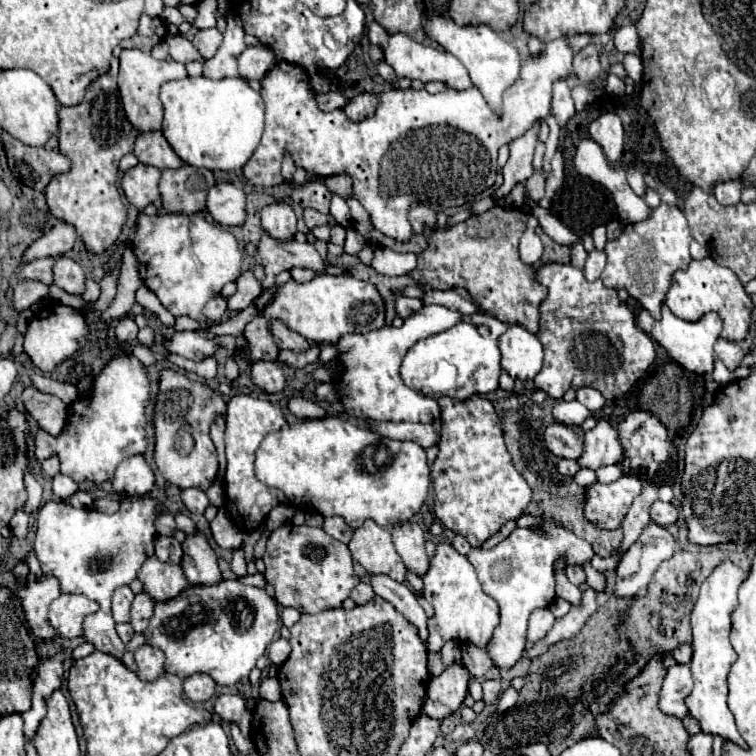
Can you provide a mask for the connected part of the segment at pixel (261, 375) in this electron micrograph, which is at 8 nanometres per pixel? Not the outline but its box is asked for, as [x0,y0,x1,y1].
[251,362,287,392]

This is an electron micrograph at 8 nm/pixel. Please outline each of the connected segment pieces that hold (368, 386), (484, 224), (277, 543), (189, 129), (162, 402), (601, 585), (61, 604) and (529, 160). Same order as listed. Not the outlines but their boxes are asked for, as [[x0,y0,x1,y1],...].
[[333,304,463,422],[409,208,547,332],[263,524,359,612],[159,76,263,170],[153,370,225,490],[583,564,607,592],[49,594,99,638],[493,122,541,198]]

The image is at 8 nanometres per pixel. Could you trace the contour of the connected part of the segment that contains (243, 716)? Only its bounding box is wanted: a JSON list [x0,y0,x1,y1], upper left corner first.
[215,694,251,736]

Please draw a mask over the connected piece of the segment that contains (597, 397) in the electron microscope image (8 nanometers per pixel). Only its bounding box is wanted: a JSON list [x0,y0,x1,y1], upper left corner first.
[577,388,605,412]

